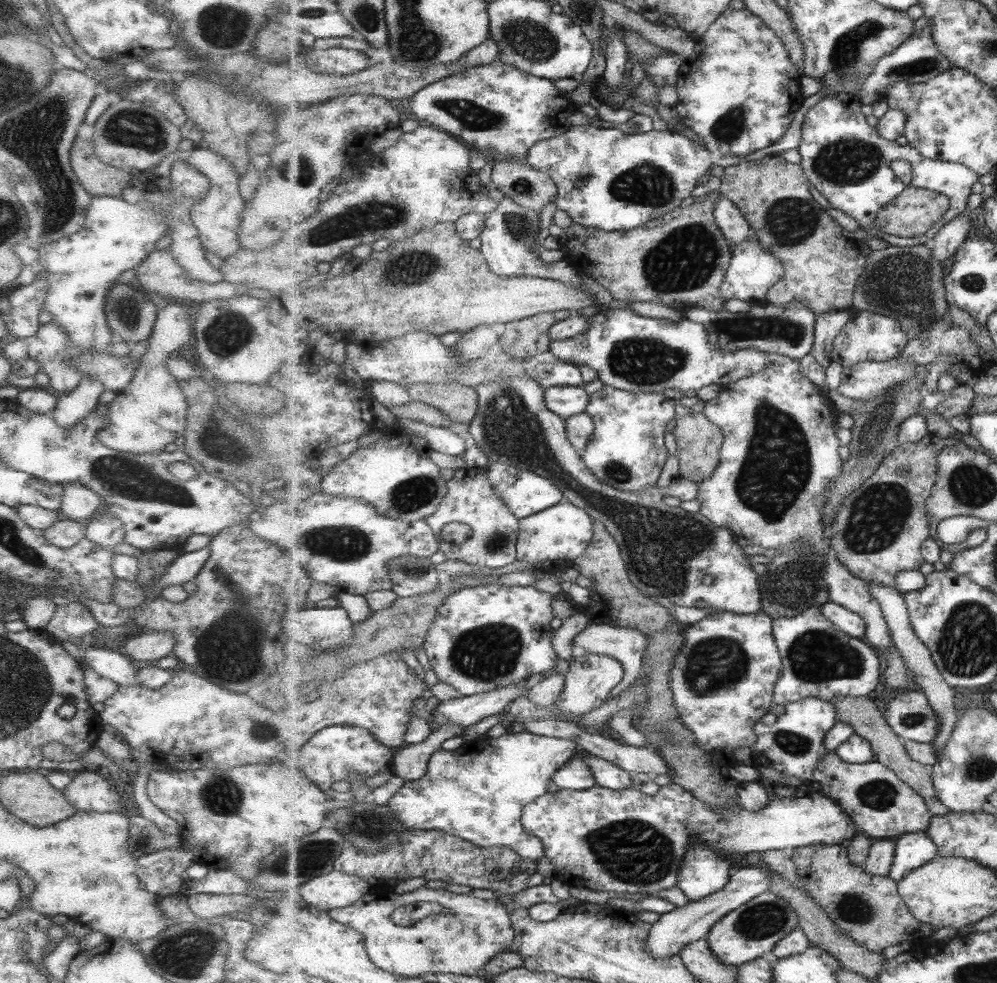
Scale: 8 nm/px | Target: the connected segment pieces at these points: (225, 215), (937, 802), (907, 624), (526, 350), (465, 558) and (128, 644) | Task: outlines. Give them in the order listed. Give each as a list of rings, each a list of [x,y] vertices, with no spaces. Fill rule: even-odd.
[[[192,148],[190,150],[179,150],[171,152],[161,158],[157,166],[151,168],[151,174],[157,178],[165,178],[170,174],[169,168],[175,161],[187,162],[196,168],[209,180],[209,190],[205,197],[198,200],[190,208],[190,219],[197,229],[200,244],[209,254],[219,259],[235,253],[239,250],[237,229],[240,223],[240,214],[244,207],[244,200],[239,195],[238,176],[234,166],[225,161],[223,157],[203,148]]]
[[[839,695],[832,700],[832,703],[836,705],[838,720],[849,723],[849,725],[855,729],[856,734],[859,734],[861,737],[864,737],[865,740],[869,741],[874,748],[876,760],[888,765],[901,779],[907,784],[912,785],[917,792],[920,792],[921,796],[924,796],[929,810],[934,815],[945,816],[952,811],[949,810],[937,796],[937,789],[934,784],[934,776],[932,775],[931,767],[923,765],[909,756],[909,753],[904,747],[903,738],[893,732],[893,728],[887,724],[885,714],[883,715],[883,712],[879,710],[879,706],[877,706],[875,700],[871,700],[871,698],[868,697]]]
[[[868,580],[868,586],[869,589],[871,589],[871,597],[877,600],[877,603],[881,605],[885,619],[888,622],[889,631],[894,640],[894,646],[899,648],[901,655],[903,655],[905,665],[909,667],[909,671],[912,673],[914,687],[919,691],[923,691],[928,696],[931,708],[935,711],[939,720],[941,720],[939,736],[937,736],[937,740],[932,742],[932,745],[936,748],[936,754],[939,759],[940,752],[942,752],[945,745],[948,744],[958,724],[957,712],[955,711],[957,708],[955,703],[957,692],[953,692],[955,688],[950,685],[948,681],[944,680],[944,676],[937,667],[937,664],[935,664],[933,656],[931,656],[929,647],[917,637],[912,626],[912,621],[910,620],[910,612],[906,604],[904,593],[899,592],[899,590],[895,588],[890,588],[889,585],[884,585],[883,583],[872,580]]]
[[[562,310],[543,313],[528,319],[516,320],[504,324],[498,344],[505,354],[513,357],[530,357],[550,350],[549,329],[557,322],[572,315],[572,311]]]
[[[485,468],[457,469],[453,478],[448,481],[448,495],[444,502],[431,516],[428,516],[427,521],[437,536],[451,522],[467,524],[472,530],[472,535],[461,544],[440,540],[440,550],[446,559],[467,564],[481,564],[489,569],[503,568],[517,560],[520,519],[495,492]]]
[[[147,631],[129,637],[123,644],[121,654],[137,665],[149,664],[171,656],[173,645],[174,639],[171,633]]]

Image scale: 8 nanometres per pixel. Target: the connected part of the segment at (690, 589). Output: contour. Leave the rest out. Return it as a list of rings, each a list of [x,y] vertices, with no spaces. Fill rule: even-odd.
[[[522,374],[522,376],[500,376],[498,380],[482,384],[481,387],[477,387],[477,393],[480,399],[480,407],[477,416],[472,420],[469,425],[470,434],[473,436],[478,447],[490,458],[491,461],[509,464],[516,466],[520,469],[529,469],[531,472],[536,472],[539,476],[548,477],[552,480],[563,492],[564,498],[571,504],[586,510],[594,520],[600,520],[610,532],[615,540],[621,547],[622,557],[625,561],[631,582],[641,590],[643,594],[647,594],[649,598],[665,597],[671,601],[674,605],[679,607],[691,607],[699,609],[719,609],[725,612],[735,612],[735,614],[757,614],[763,608],[763,601],[761,601],[761,586],[759,584],[760,575],[756,574],[751,567],[751,562],[745,559],[745,552],[743,552],[743,546],[741,546],[736,539],[735,532],[728,527],[715,526],[709,518],[703,516],[700,511],[696,513],[687,512],[680,507],[668,506],[661,499],[664,495],[664,489],[657,487],[656,485],[647,485],[640,491],[622,491],[615,488],[613,485],[601,480],[586,464],[583,460],[581,452],[579,452],[573,443],[568,439],[568,428],[565,422],[565,418],[561,418],[558,414],[555,414],[552,410],[549,410],[546,404],[545,394],[547,390],[543,389],[541,385],[533,380],[528,374]],[[706,576],[712,576],[714,583],[706,583]]]

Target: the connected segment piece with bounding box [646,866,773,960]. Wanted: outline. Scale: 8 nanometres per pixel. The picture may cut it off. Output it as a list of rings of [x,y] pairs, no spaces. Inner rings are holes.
[[[735,867],[732,879],[723,890],[714,892],[701,900],[689,900],[686,905],[677,907],[673,912],[660,915],[652,924],[646,940],[646,950],[653,958],[663,960],[680,954],[681,949],[691,942],[707,938],[712,928],[720,923],[730,912],[741,908],[753,897],[769,891],[772,883],[771,868],[759,869],[759,867]]]

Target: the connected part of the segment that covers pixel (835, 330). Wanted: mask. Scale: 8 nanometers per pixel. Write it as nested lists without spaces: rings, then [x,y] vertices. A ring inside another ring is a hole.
[[[850,310],[831,311],[816,315],[815,340],[810,354],[828,367],[832,363],[834,340],[853,318]]]

